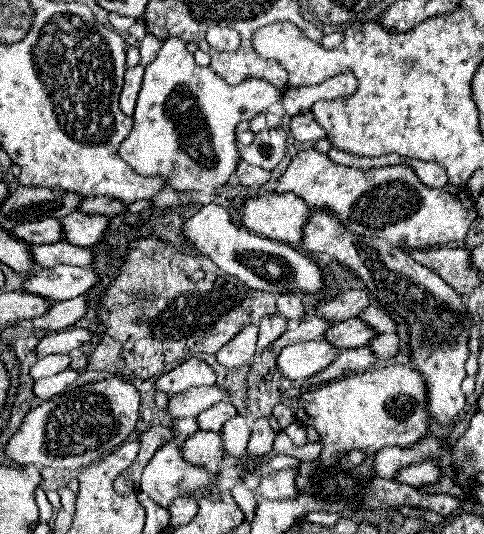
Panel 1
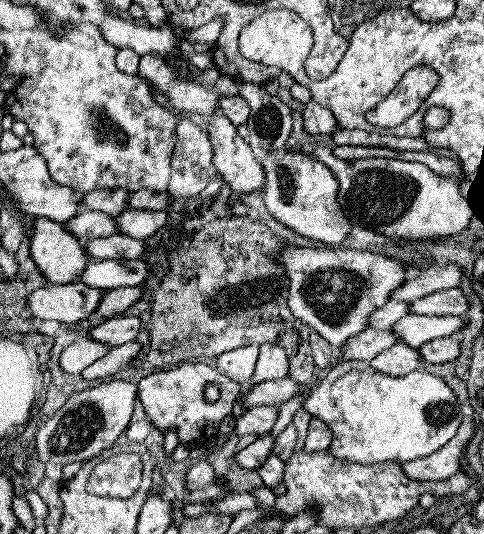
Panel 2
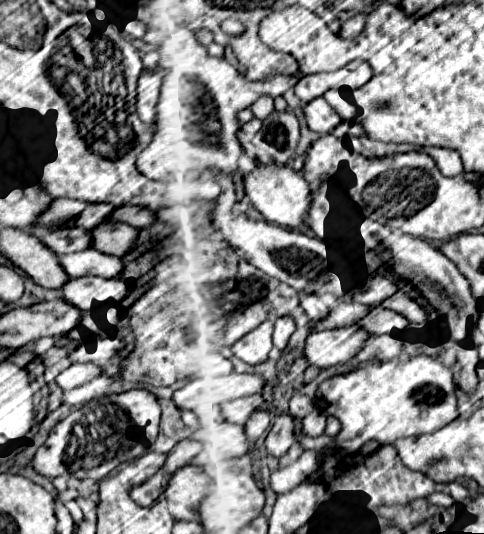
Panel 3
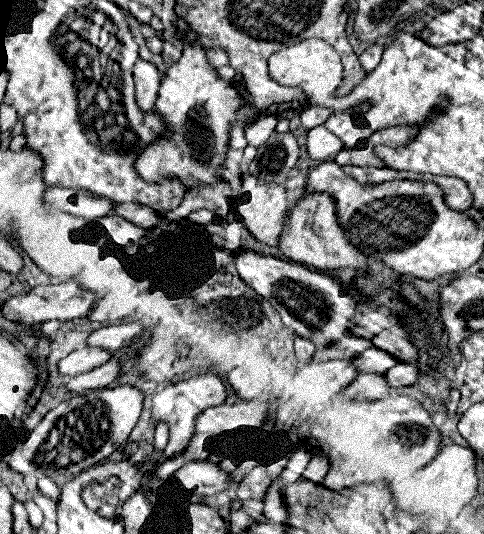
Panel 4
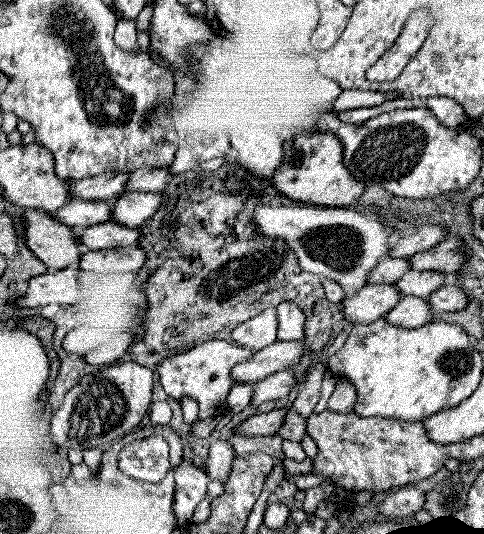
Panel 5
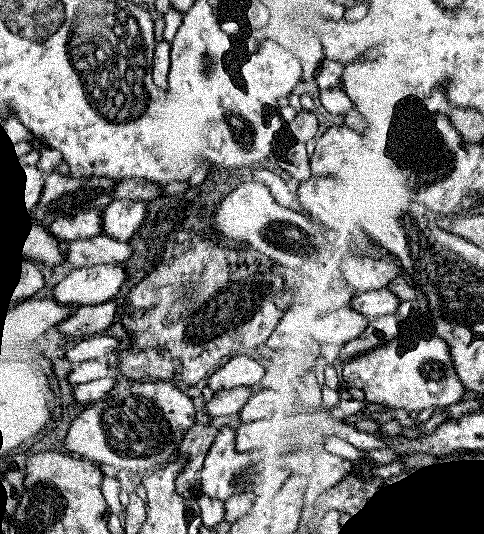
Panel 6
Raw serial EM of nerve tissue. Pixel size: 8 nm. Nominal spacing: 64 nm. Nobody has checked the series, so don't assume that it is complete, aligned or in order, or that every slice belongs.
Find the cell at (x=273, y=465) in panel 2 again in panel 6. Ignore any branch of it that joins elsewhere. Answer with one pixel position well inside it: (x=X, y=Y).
(x=311, y=392)

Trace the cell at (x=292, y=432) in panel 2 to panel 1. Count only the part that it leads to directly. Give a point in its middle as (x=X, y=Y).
(x=283, y=414)

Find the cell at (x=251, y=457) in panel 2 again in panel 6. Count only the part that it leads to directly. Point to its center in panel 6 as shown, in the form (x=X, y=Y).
(x=253, y=436)

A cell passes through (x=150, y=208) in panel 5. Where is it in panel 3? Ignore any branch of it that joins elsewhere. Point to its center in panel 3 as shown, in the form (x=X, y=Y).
(x=115, y=238)

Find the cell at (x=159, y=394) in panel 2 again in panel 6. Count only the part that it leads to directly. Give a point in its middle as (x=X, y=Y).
(x=239, y=371)

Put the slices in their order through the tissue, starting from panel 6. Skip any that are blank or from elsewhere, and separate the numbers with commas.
6, 1, 3, 4, 5, 2

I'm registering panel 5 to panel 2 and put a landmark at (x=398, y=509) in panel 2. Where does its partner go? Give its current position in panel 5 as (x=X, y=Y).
(x=424, y=470)

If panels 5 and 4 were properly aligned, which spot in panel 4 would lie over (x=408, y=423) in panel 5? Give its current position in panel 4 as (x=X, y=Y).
(x=383, y=491)

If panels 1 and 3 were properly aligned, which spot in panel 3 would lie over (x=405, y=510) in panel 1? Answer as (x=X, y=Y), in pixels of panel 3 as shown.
(x=424, y=498)

